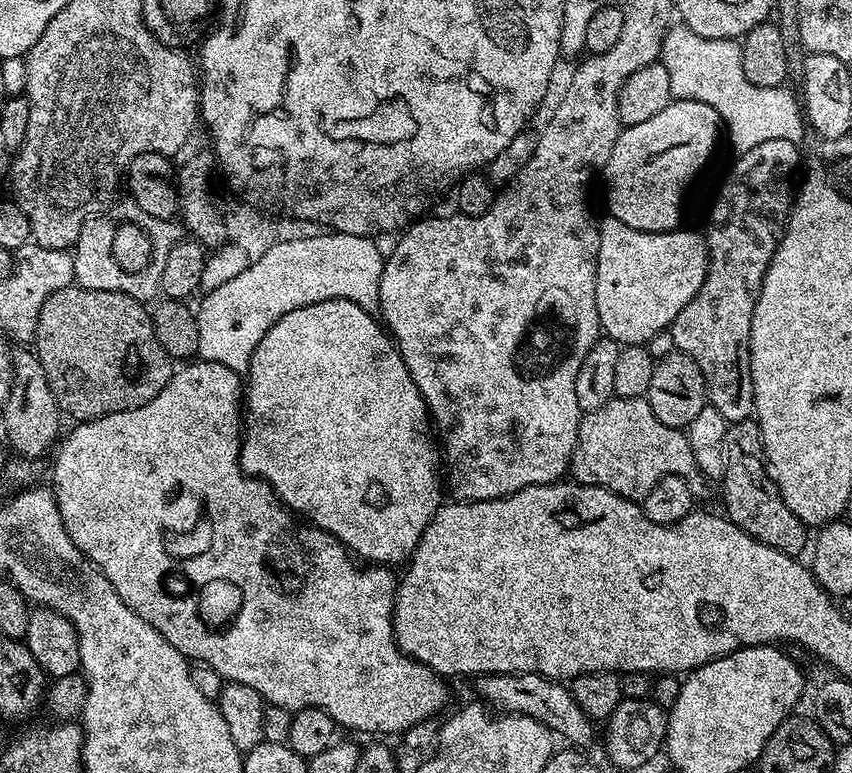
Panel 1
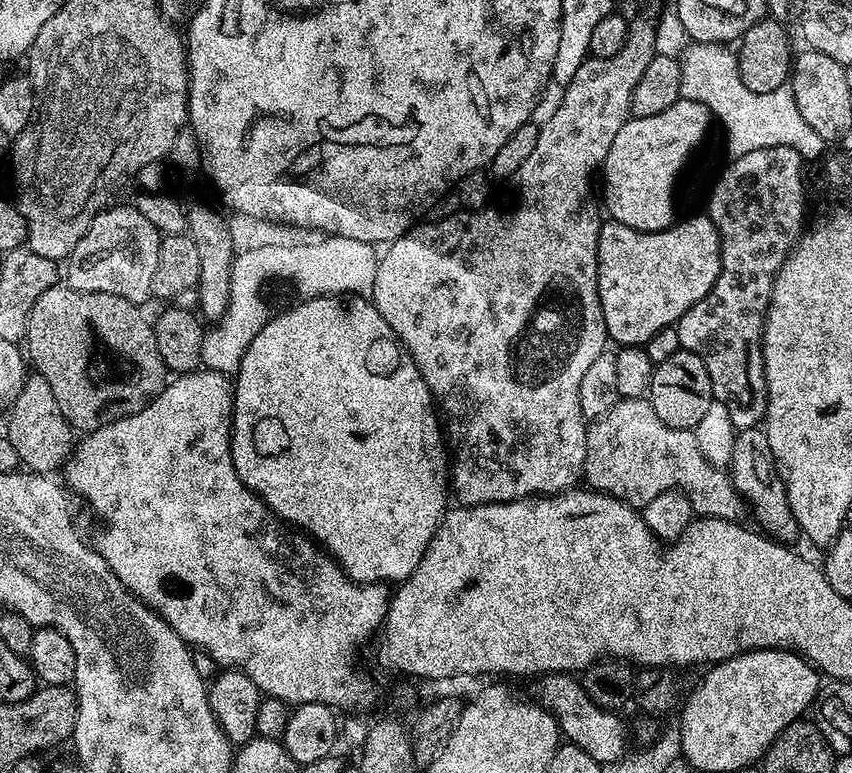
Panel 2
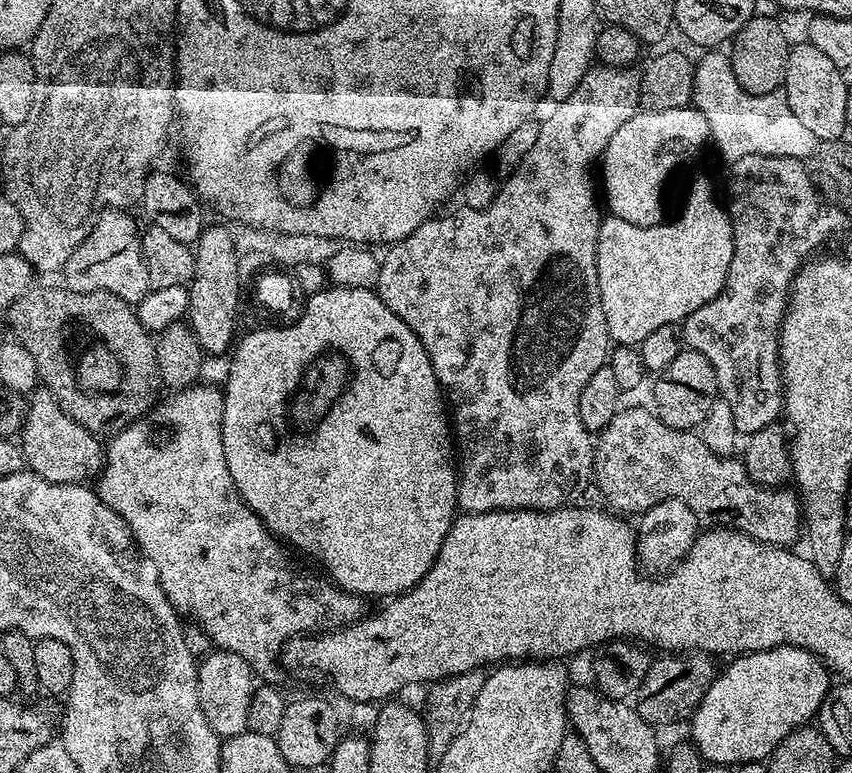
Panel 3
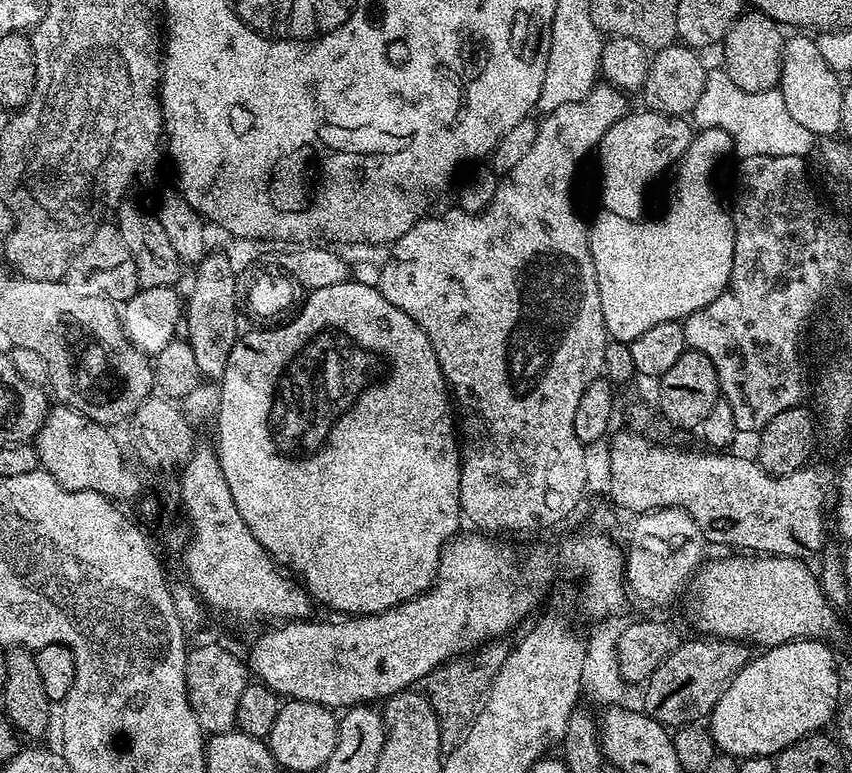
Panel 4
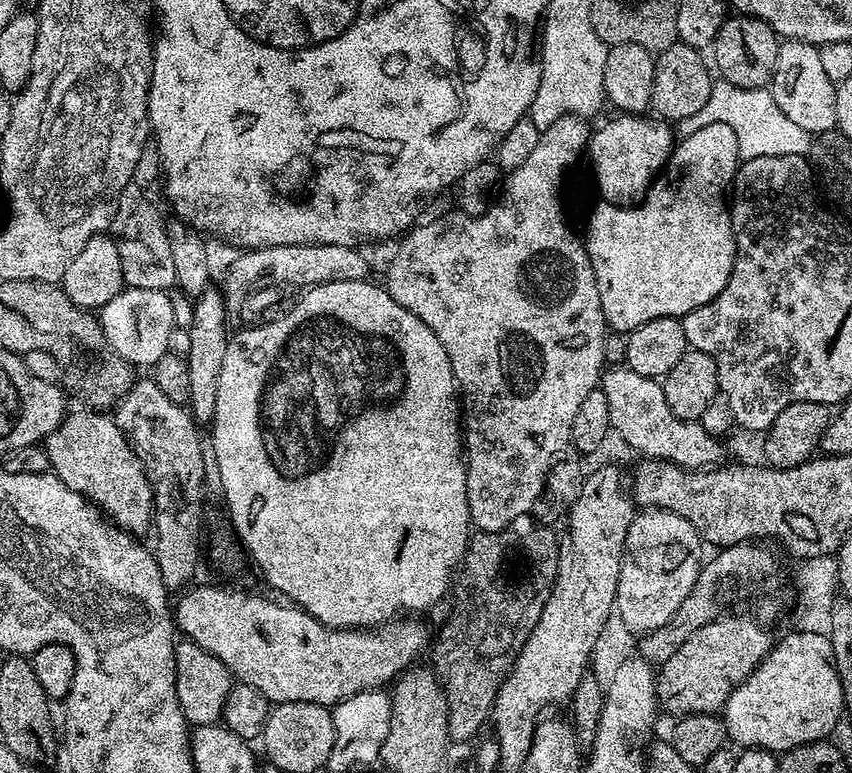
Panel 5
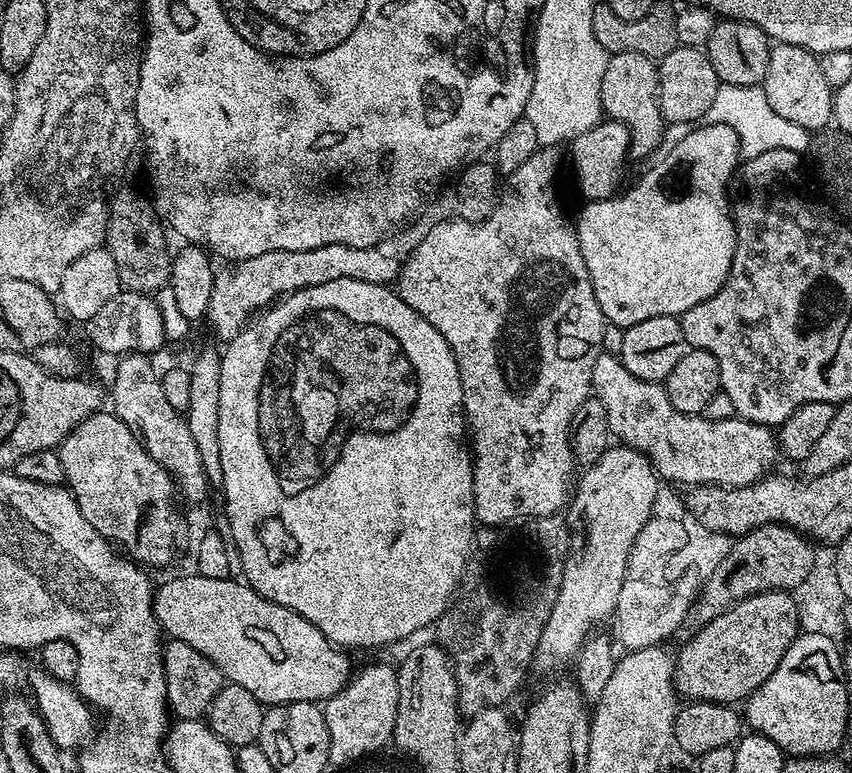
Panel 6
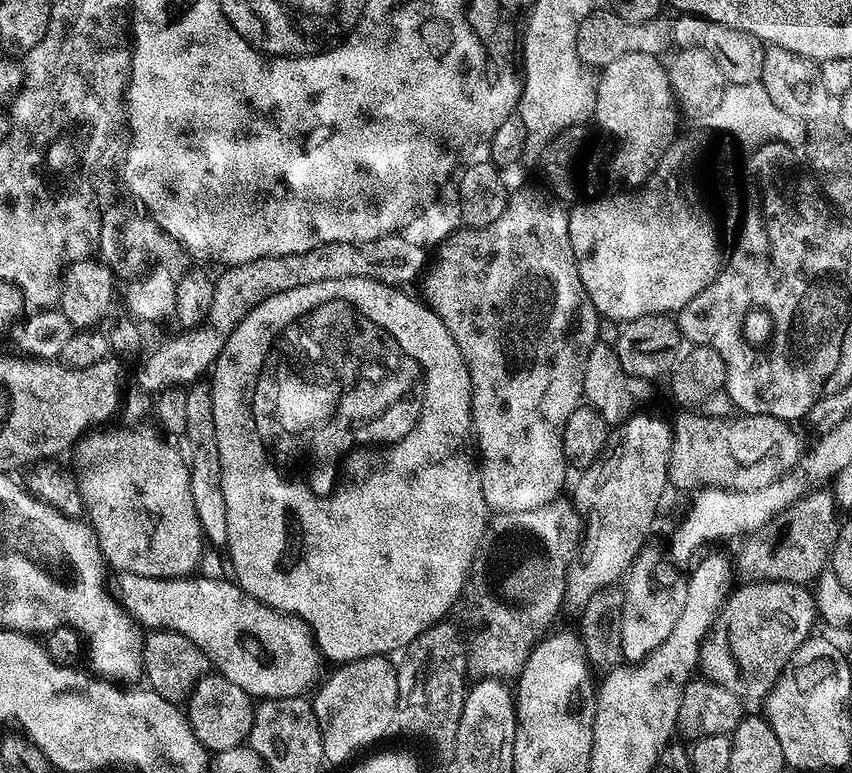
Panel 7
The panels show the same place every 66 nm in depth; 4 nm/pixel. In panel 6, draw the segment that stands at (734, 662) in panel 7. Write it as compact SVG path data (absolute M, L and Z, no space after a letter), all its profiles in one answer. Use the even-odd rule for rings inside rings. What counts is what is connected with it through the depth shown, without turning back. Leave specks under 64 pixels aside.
M791 591L754 594L738 602L730 610L726 610L726 614L718 614L718 618L714 618L709 624L695 629L691 633L693 636L681 646L680 653L678 651L675 653L674 679L677 693L688 702L705 700L719 704L739 705L747 701L752 692L758 690L758 686L766 682L766 678L770 678L770 674L774 674L778 662L782 662L786 650L796 641L800 633L798 606Z

